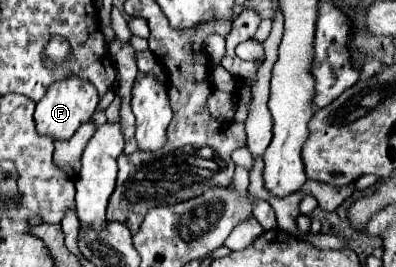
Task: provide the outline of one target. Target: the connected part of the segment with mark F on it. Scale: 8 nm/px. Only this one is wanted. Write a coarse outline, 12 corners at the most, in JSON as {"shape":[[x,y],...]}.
{"shape":[[83,79],[53,83],[35,109],[35,129],[65,141],[99,103]]}

